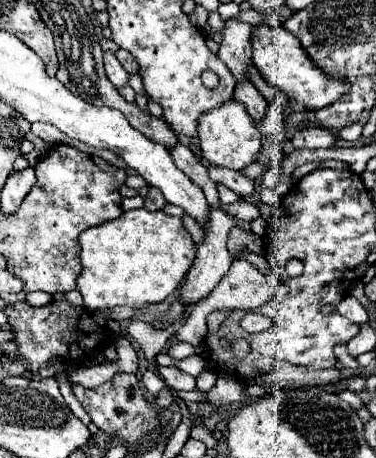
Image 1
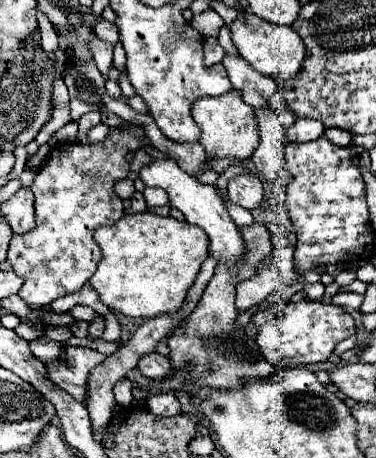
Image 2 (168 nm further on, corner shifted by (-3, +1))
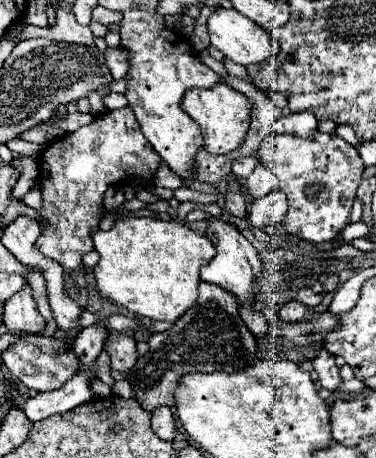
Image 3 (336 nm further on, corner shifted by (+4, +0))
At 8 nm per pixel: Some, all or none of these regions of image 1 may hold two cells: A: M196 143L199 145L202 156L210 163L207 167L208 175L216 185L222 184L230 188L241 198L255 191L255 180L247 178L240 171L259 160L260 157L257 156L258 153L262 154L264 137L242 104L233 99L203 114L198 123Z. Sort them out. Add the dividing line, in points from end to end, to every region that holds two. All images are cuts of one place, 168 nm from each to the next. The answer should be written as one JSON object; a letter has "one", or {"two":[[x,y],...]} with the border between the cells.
{"A":{"two":[[210,165],[224,165],[239,171]]}}

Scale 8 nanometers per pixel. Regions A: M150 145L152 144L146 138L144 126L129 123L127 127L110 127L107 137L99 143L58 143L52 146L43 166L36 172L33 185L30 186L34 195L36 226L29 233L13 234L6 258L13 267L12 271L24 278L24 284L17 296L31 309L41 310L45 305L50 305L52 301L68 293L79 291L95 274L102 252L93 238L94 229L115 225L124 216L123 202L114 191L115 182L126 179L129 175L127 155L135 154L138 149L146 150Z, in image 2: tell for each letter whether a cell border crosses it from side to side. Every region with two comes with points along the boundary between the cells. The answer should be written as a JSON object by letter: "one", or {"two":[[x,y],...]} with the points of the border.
{"A":"one"}

